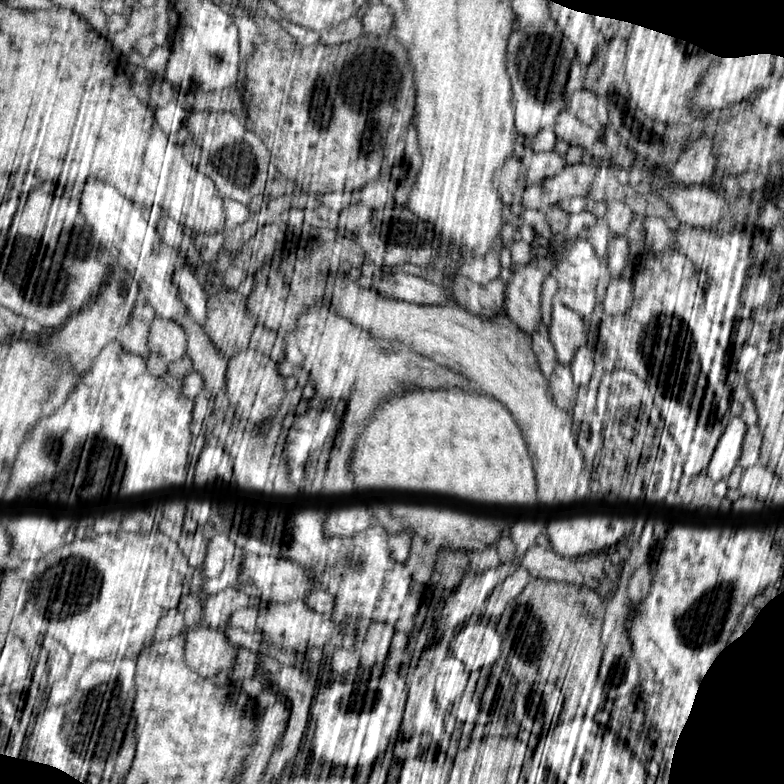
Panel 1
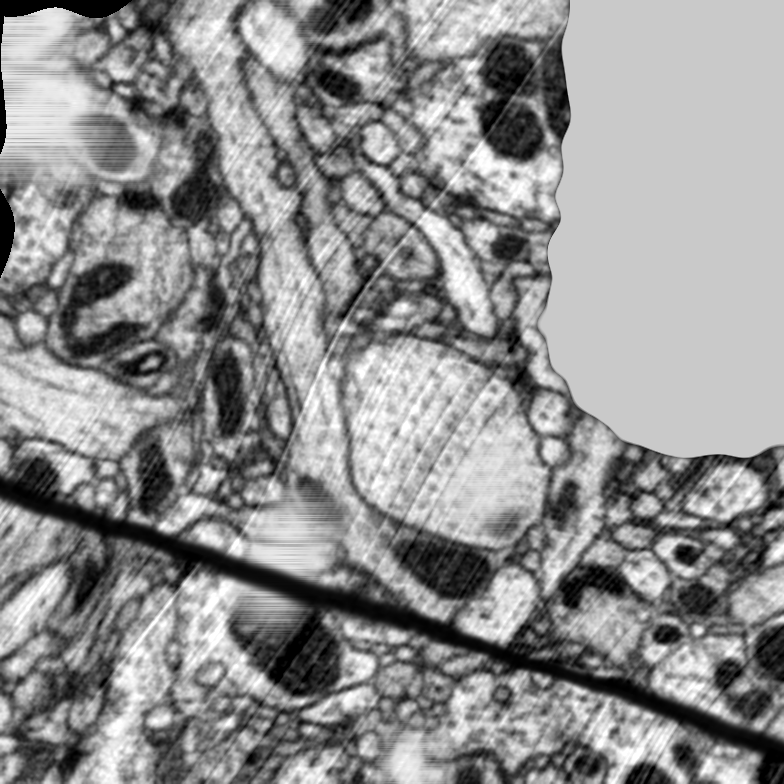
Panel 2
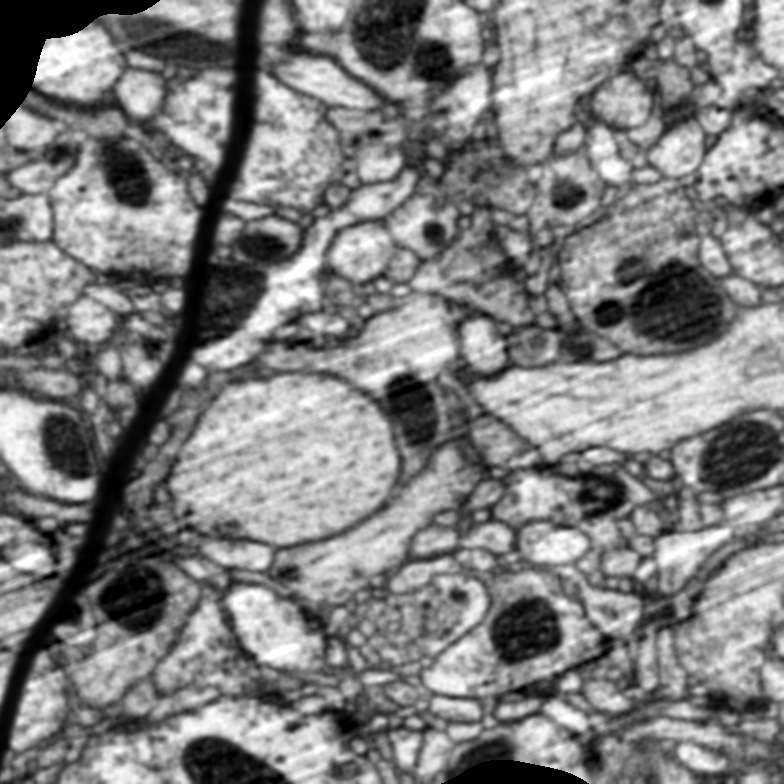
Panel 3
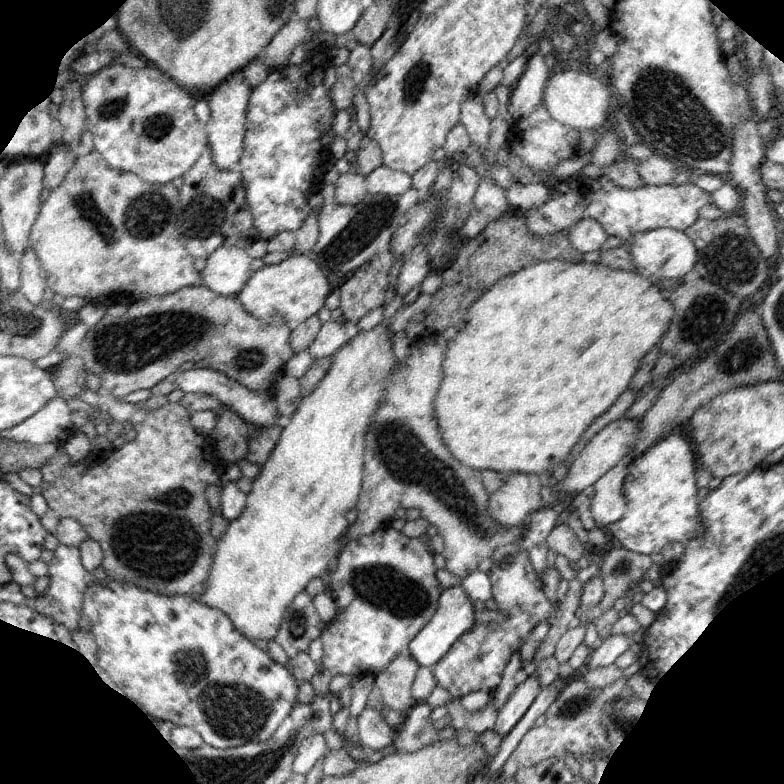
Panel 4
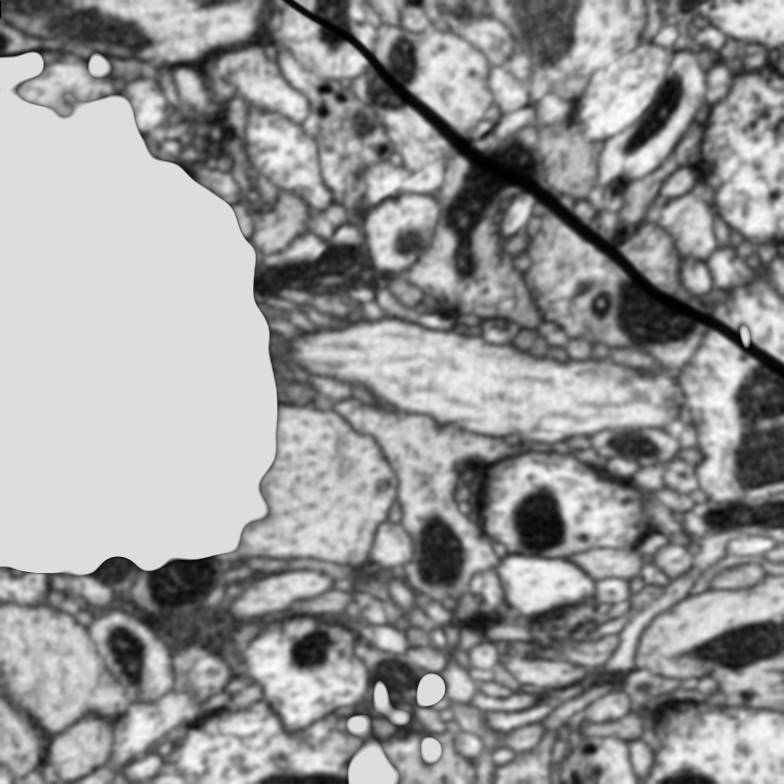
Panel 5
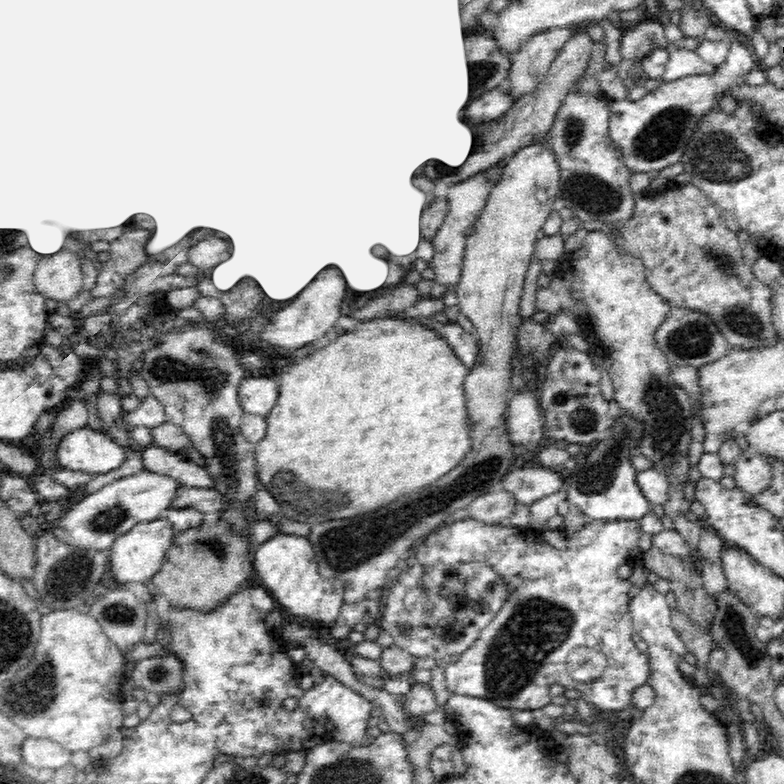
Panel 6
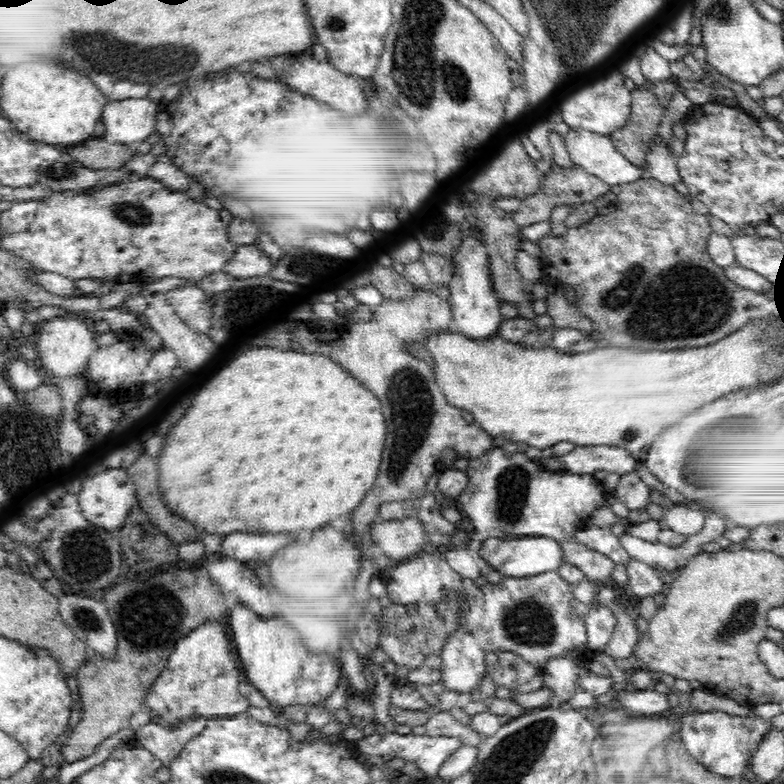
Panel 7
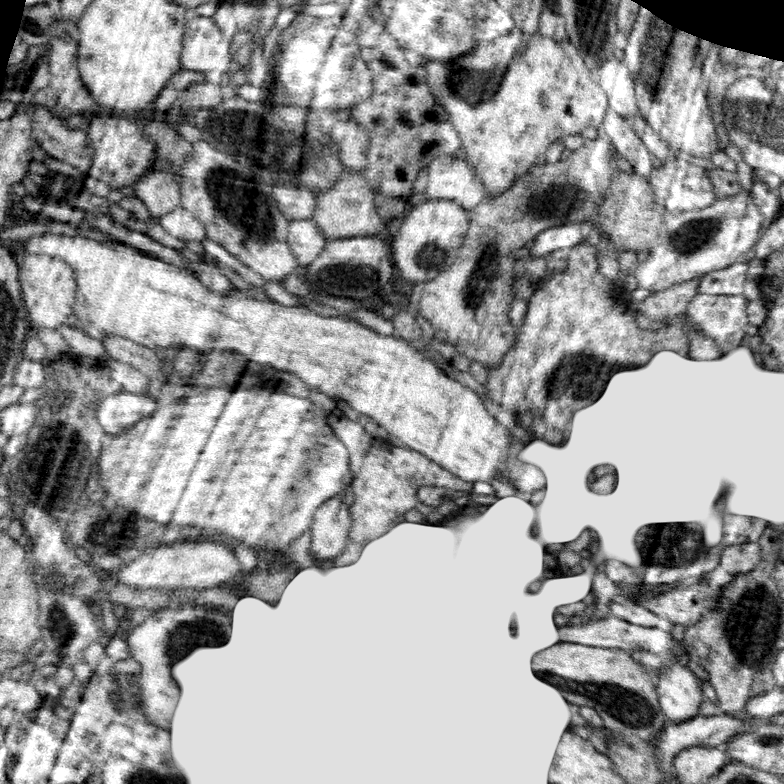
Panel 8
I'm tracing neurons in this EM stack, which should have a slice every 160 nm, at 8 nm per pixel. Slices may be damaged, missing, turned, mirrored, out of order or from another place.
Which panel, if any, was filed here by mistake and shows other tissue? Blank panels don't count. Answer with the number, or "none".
none

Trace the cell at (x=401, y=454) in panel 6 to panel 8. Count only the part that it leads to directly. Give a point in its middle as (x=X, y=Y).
(x=242, y=454)

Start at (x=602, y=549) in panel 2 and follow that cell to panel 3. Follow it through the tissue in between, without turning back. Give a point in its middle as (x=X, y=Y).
(x=202, y=571)

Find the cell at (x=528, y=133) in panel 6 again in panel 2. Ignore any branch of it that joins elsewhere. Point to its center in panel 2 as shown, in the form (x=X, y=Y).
(x=337, y=163)

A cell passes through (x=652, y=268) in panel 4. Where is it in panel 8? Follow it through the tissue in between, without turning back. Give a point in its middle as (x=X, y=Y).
(x=119, y=412)

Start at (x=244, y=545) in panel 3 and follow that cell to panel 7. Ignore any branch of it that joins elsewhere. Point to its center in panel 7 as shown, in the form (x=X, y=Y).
(x=246, y=548)

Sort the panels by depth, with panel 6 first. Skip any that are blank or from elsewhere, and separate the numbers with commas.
6, 2, 1, 3, 7, 4, 5, 8

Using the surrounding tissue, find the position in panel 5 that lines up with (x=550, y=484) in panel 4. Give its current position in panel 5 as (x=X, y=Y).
(x=372, y=563)

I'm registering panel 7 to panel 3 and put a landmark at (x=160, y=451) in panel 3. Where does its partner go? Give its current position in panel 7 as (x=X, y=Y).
(x=169, y=428)

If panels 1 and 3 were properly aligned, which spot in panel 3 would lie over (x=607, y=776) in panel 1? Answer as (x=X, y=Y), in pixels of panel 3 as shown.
(x=36, y=705)

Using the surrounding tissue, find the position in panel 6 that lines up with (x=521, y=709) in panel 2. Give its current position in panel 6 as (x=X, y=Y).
(x=288, y=729)

